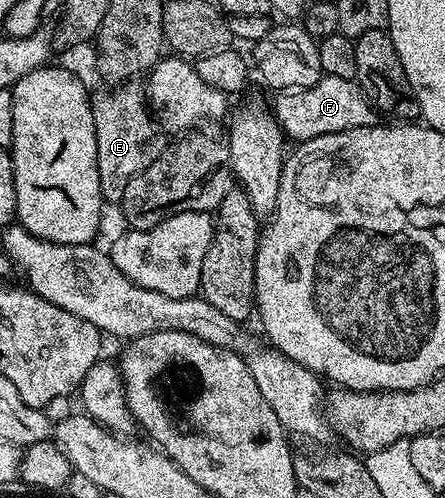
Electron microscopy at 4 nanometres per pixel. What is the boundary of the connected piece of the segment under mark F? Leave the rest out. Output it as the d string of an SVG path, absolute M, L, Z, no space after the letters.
M323 74L317 83L308 88L280 91L276 95L279 97L275 100L273 116L282 128L284 137L291 142L312 140L321 134L380 123L381 116L371 109L371 104L367 101L368 93L363 93L362 90L364 91L355 80Z

